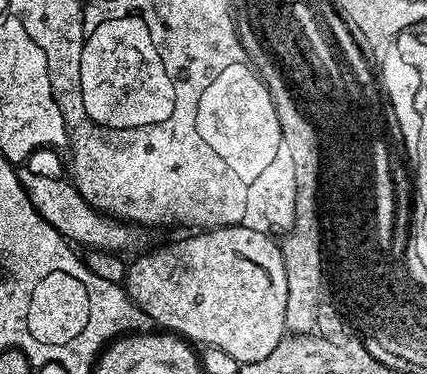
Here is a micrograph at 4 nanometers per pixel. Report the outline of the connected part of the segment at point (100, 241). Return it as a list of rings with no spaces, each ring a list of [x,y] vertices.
[[[22,169],[18,171],[18,180],[22,183],[28,201],[32,201],[36,213],[40,213],[40,217],[44,217],[44,221],[48,221],[48,225],[52,225],[52,229],[59,231],[71,244],[83,243],[83,248],[86,249],[122,253],[133,241],[131,224],[88,205],[88,201],[84,201],[84,197],[69,178],[57,179],[56,176],[45,175],[42,171]]]

